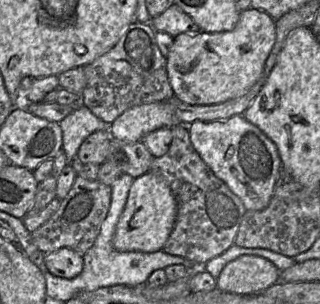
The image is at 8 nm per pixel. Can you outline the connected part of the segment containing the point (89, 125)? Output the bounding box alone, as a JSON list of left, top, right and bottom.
[59,105,110,164]

